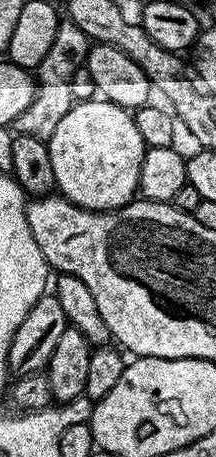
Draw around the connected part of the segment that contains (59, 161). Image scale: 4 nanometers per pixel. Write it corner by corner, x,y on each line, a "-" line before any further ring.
109,100
73,103
47,140
59,195
91,212
116,212
137,199
146,145
131,111

